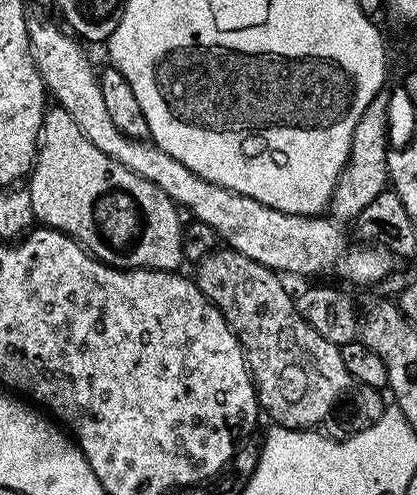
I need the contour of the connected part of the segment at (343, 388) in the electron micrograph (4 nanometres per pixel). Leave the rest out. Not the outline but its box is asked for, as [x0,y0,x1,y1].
[194,248,381,438]

